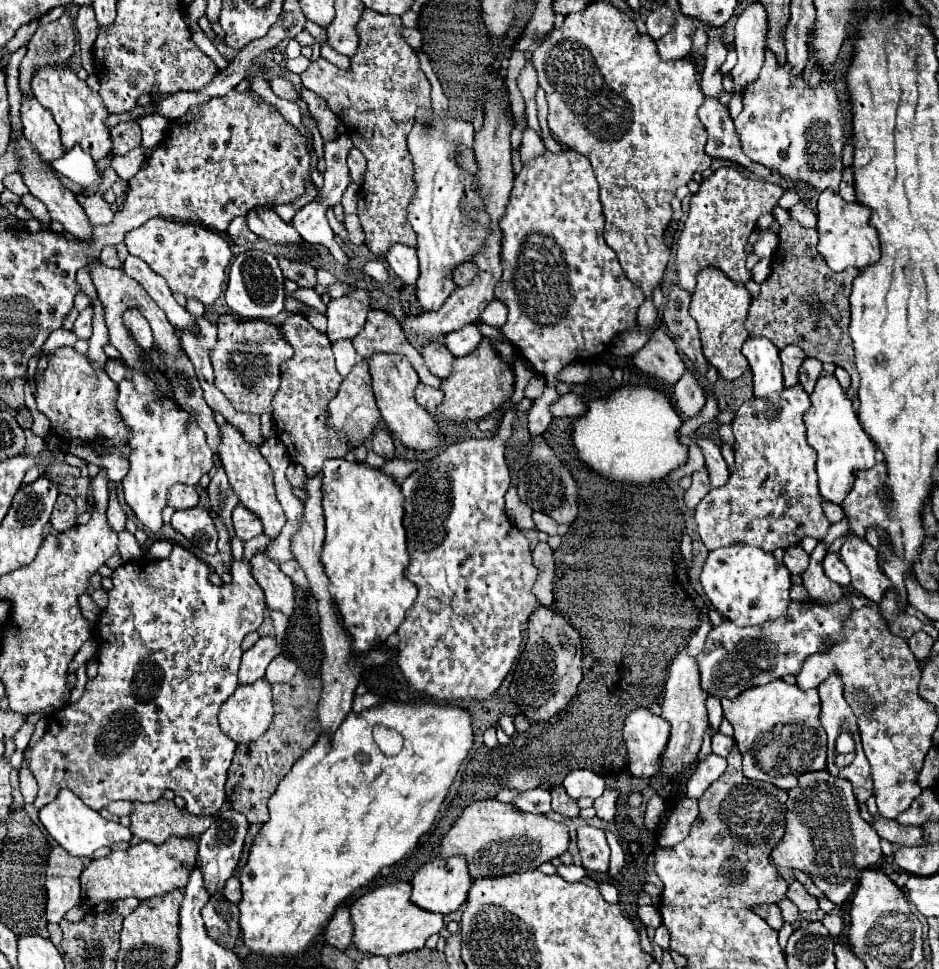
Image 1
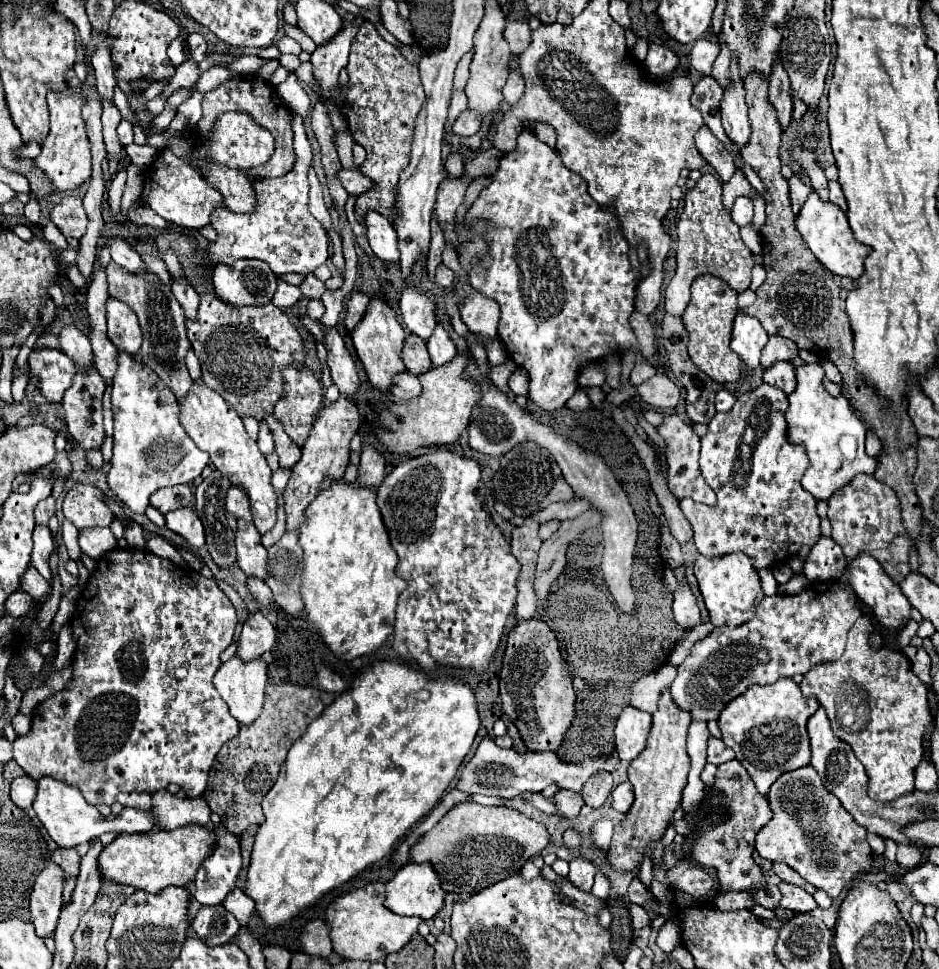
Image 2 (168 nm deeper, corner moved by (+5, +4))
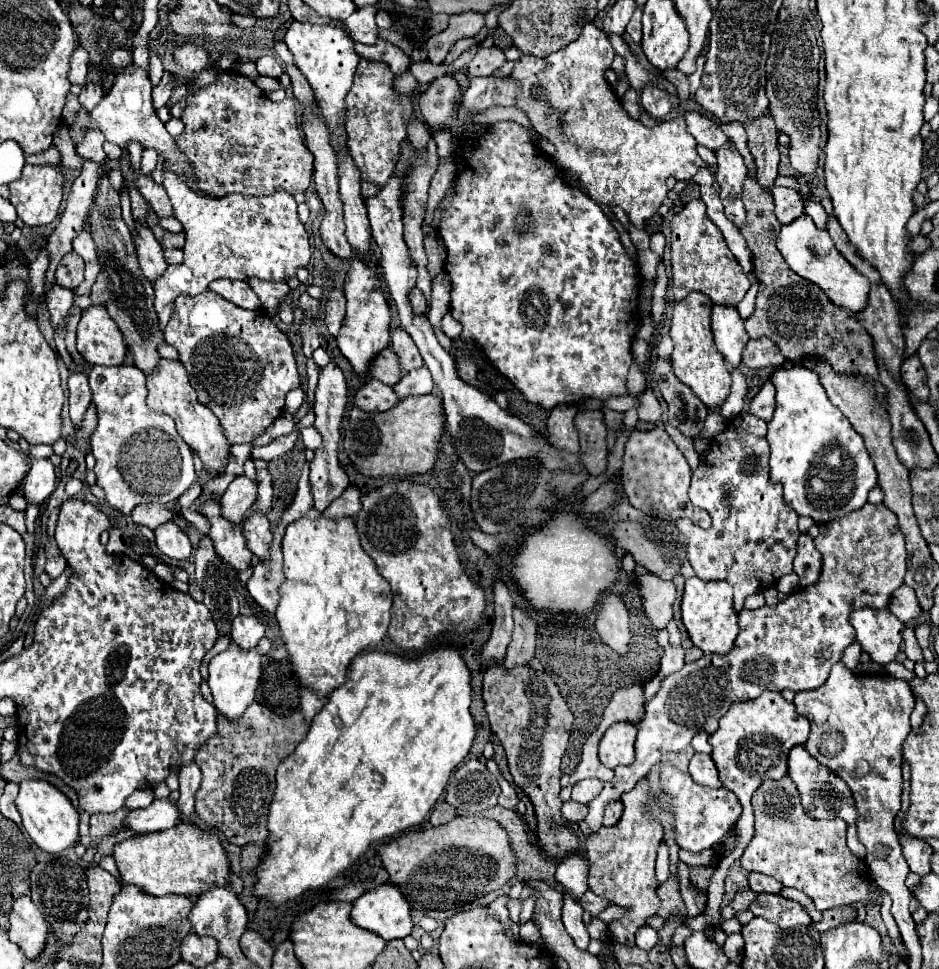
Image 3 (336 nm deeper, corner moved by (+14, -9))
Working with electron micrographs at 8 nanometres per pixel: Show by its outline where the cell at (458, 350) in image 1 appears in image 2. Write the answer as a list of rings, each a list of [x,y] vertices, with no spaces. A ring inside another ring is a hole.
[[[437,323],[433,335],[429,337],[427,349],[429,349],[429,355],[431,355],[433,367],[449,363],[457,355],[457,349],[453,347],[453,339],[451,339],[449,331],[441,323]]]

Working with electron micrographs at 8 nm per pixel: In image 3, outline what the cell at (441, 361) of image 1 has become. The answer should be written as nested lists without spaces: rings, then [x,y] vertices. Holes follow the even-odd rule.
[[[384,348],[384,352],[380,352],[380,356],[376,356],[376,360],[372,362],[372,368],[368,368],[368,374],[388,386],[396,384],[402,376],[396,354],[392,352],[392,348]]]

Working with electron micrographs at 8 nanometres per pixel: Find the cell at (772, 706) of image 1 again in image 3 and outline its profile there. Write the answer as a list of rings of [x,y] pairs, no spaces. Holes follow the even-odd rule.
[[[762,692],[756,700],[748,700],[748,702],[736,702],[732,704],[732,708],[724,714],[724,718],[720,720],[720,728],[710,734],[710,744],[712,744],[712,760],[720,772],[720,780],[724,784],[724,788],[732,790],[736,794],[736,798],[742,804],[742,816],[736,822],[736,846],[732,848],[730,854],[724,854],[720,858],[720,862],[716,864],[714,876],[710,878],[710,896],[708,896],[708,906],[704,910],[704,914],[690,918],[688,924],[692,926],[692,930],[708,930],[714,928],[716,924],[720,924],[720,928],[726,934],[732,932],[740,932],[740,922],[738,920],[722,920],[720,916],[720,906],[724,897],[725,878],[728,876],[730,866],[734,864],[734,860],[738,860],[744,852],[744,848],[748,846],[748,842],[754,836],[754,814],[752,814],[752,804],[750,798],[752,794],[758,790],[760,782],[764,778],[782,778],[786,776],[788,768],[786,768],[786,758],[788,752],[794,746],[800,746],[806,742],[810,732],[810,722],[806,716],[800,716],[794,710],[792,702],[786,702],[780,692]]]

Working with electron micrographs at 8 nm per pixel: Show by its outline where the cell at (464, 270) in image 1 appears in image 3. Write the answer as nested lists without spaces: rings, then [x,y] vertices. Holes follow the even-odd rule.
[[[414,288],[412,290],[412,294],[410,294],[410,300],[412,300],[412,308],[416,308],[416,312],[426,312],[426,308],[428,308],[428,302],[426,302],[426,298],[424,298],[424,294],[418,290],[418,288]]]

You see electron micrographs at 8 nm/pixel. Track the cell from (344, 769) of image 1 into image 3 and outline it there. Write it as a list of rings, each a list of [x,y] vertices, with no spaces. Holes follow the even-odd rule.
[[[434,648],[434,650],[424,650],[416,658],[404,658],[404,656],[396,656],[396,654],[388,654],[388,652],[372,652],[372,650],[360,652],[348,670],[346,684],[336,688],[328,696],[328,704],[324,704],[324,708],[314,716],[306,738],[278,766],[276,792],[274,792],[274,800],[270,804],[270,816],[268,816],[268,830],[270,830],[268,854],[258,868],[256,896],[268,898],[272,904],[280,906],[286,900],[292,900],[306,890],[318,888],[318,886],[334,880],[338,874],[348,870],[362,854],[366,854],[366,850],[370,848],[372,842],[384,840],[388,836],[396,836],[412,826],[422,824],[426,820],[428,812],[432,810],[434,802],[444,792],[452,770],[468,756],[472,742],[474,742],[474,720],[470,714],[470,672],[468,672],[466,662],[462,660],[462,656],[456,650]]]

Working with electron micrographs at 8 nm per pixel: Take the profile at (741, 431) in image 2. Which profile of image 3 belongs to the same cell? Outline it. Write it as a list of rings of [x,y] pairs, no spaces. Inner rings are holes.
[[[744,412],[732,418],[724,432],[710,440],[710,452],[702,456],[700,466],[692,472],[690,482],[690,502],[704,508],[712,518],[712,528],[696,528],[690,520],[678,520],[680,532],[688,538],[688,560],[700,580],[726,580],[734,588],[734,608],[740,612],[744,600],[754,594],[768,590],[778,582],[780,576],[792,572],[792,560],[796,556],[798,514],[790,510],[782,498],[782,486],[772,484],[768,476],[768,458],[770,448],[766,442],[766,422]]]

